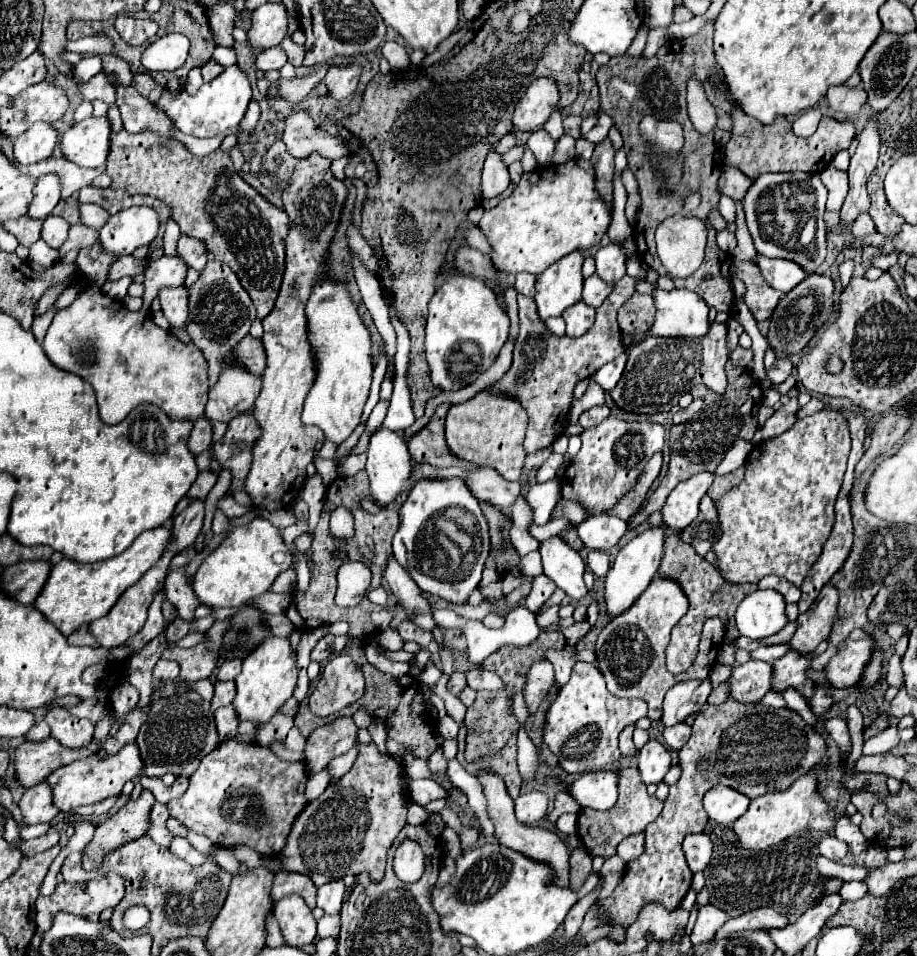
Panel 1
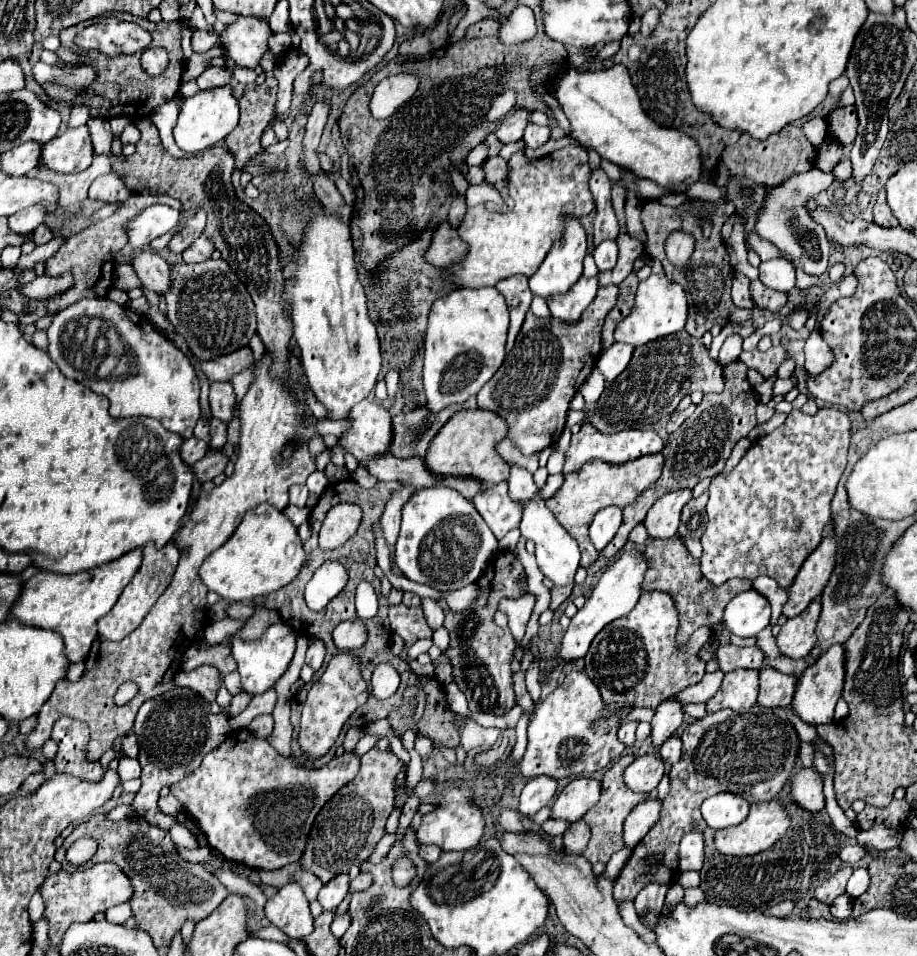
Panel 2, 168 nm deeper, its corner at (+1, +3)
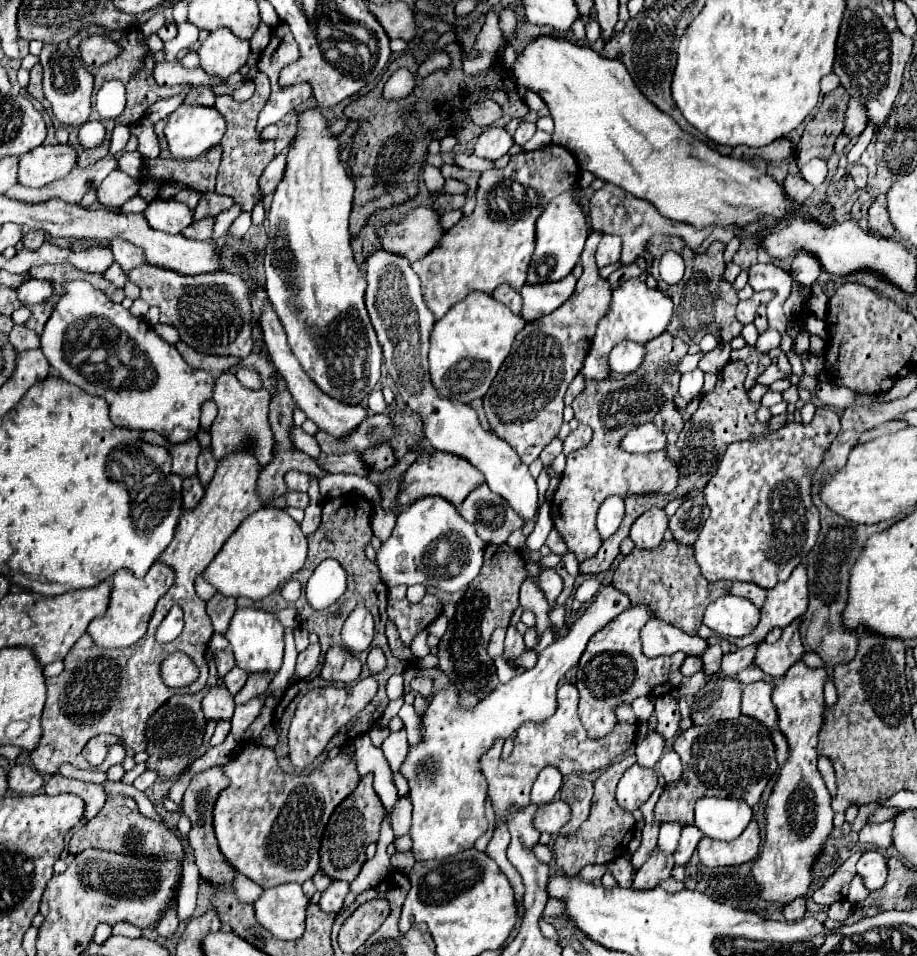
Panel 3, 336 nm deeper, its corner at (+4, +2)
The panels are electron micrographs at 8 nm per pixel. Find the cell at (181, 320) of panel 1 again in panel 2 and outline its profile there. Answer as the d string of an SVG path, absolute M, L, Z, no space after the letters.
M142 249L136 253L132 259L132 269L138 279L158 295L170 287L170 265L154 249Z

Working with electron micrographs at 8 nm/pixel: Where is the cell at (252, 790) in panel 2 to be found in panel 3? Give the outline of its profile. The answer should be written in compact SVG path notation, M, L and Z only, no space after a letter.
M243 742L241 750L221 768L229 778L229 786L217 796L213 808L213 830L219 850L227 862L235 866L237 872L257 882L261 888L279 886L285 882L303 884L309 880L319 870L319 844L335 804L349 796L361 778L357 772L355 754L337 754L337 758L325 760L309 774L287 774L277 766L273 748L257 742Z

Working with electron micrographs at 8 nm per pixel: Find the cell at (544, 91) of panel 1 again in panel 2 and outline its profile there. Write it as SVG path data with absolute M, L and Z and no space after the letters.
M518 109L514 111L508 119L504 119L500 123L500 127L494 131L496 139L502 141L502 143L512 143L512 141L520 141L522 139L522 131L524 127L528 125L528 111L524 109Z

